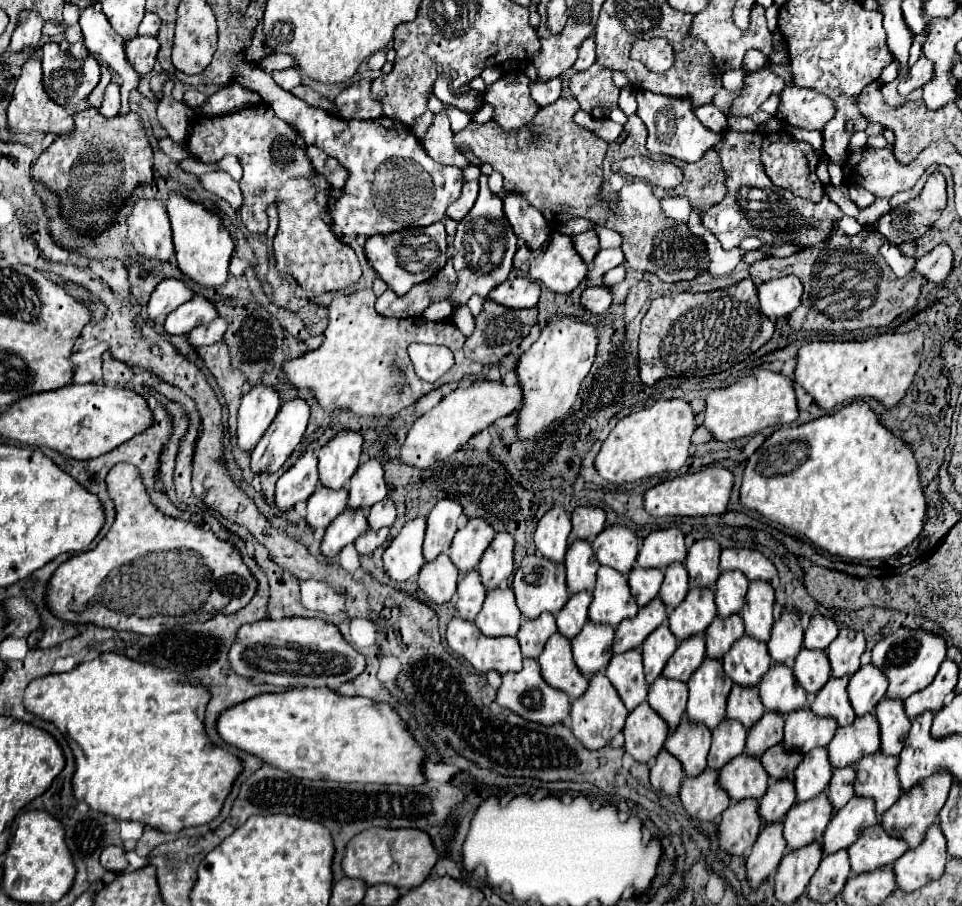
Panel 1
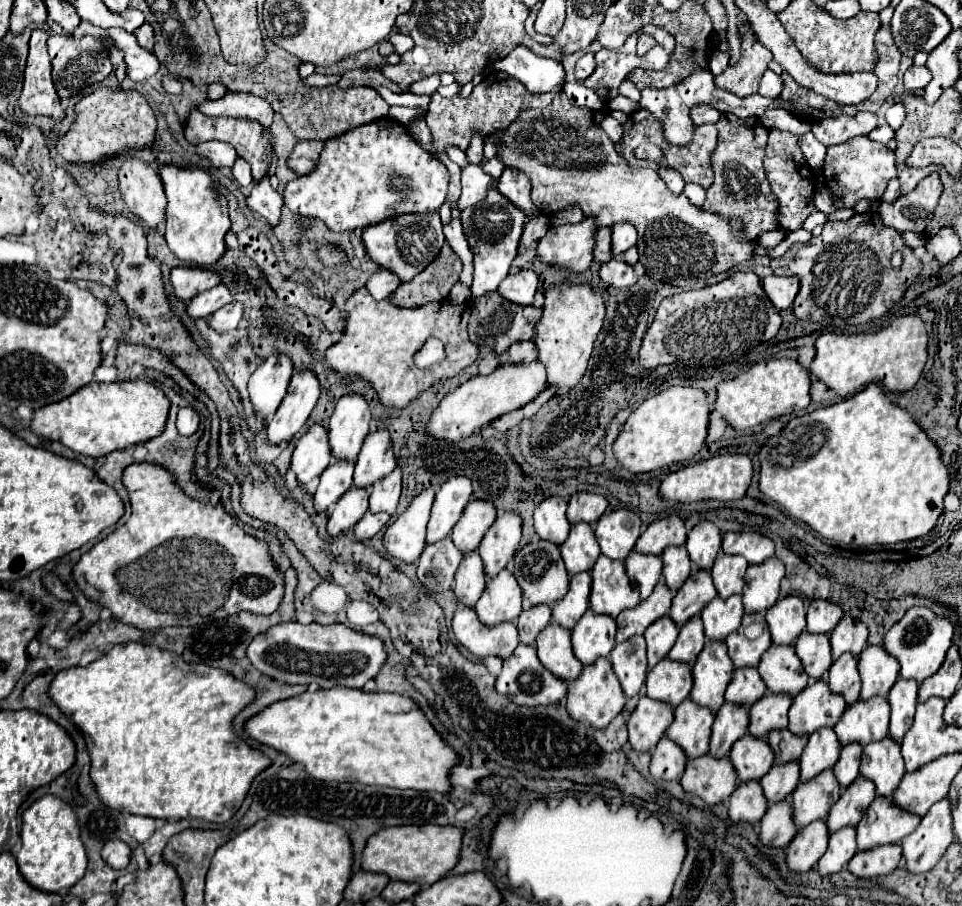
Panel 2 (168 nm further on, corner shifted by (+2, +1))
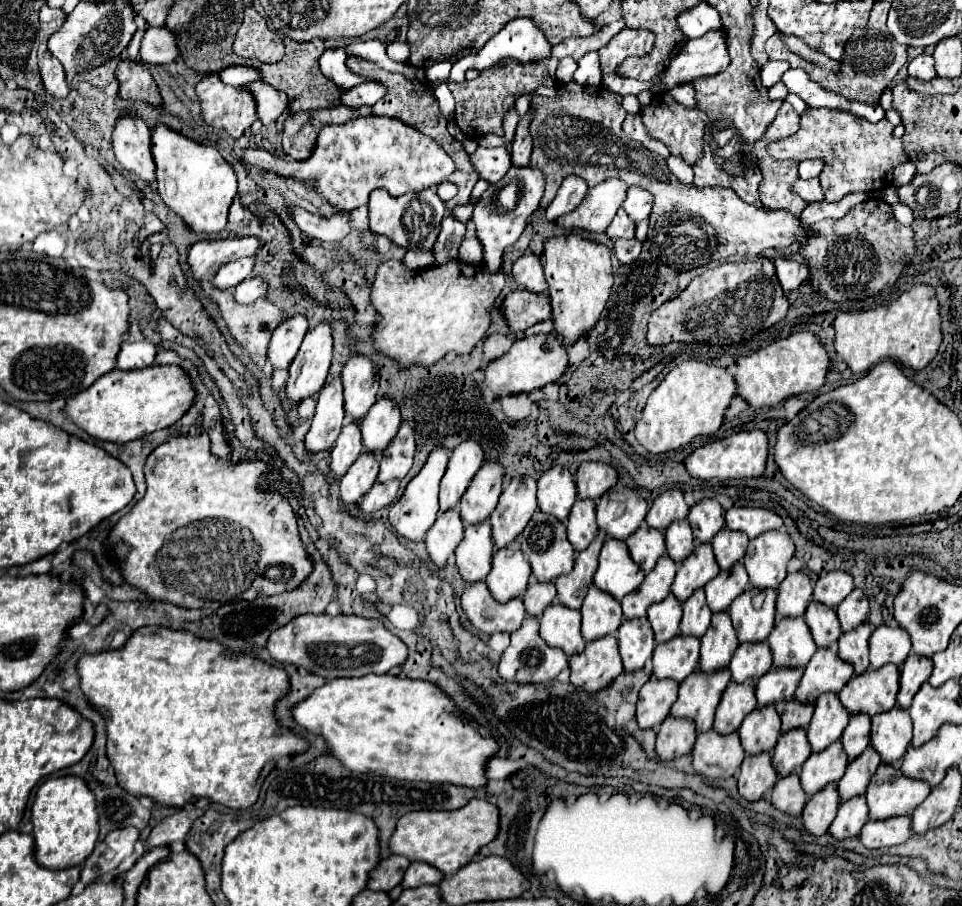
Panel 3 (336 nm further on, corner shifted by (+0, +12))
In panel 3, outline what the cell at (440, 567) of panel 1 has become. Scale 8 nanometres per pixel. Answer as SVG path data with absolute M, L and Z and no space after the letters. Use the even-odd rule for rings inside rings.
M457 510L439 514L439 518L435 520L435 524L429 528L429 532L425 536L429 560L437 568L443 568L449 562L449 558L455 554L457 546L463 540L463 532L465 532L465 528L463 528L463 522L461 522Z

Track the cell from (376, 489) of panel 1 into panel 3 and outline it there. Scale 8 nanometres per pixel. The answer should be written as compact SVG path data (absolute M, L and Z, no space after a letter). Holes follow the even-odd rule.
M379 398L375 406L367 412L367 418L361 422L361 436L365 452L379 454L383 452L391 440L397 436L401 426L401 414L393 400Z

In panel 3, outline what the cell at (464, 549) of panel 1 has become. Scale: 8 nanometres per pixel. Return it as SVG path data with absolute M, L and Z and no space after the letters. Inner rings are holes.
M485 462L461 498L459 504L461 520L469 526L485 522L497 506L501 486L503 486L503 470L499 470L495 462Z

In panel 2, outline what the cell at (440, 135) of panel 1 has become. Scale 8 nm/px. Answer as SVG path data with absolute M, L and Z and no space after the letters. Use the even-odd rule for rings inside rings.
M489 73L479 85L475 85L473 93L469 97L449 97L443 99L439 93L431 95L431 103L429 103L429 111L425 115L425 121L433 133L433 141L437 145L439 151L445 151L447 145L457 145L459 149L467 149L467 143L471 141L471 137L475 133L481 133L483 137L493 135L495 131L507 129L521 111L525 109L543 109L547 107L553 97L557 95L557 91L561 91L563 85L559 85L557 89L553 89L551 97L549 95L533 95L525 89L525 85L521 85L521 81L505 75L505 73Z

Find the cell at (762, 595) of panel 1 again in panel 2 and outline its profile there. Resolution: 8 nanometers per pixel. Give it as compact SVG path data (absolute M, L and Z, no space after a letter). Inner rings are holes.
M775 555L761 565L749 565L745 575L743 605L745 613L767 611L779 599L779 585L785 577L785 565Z

